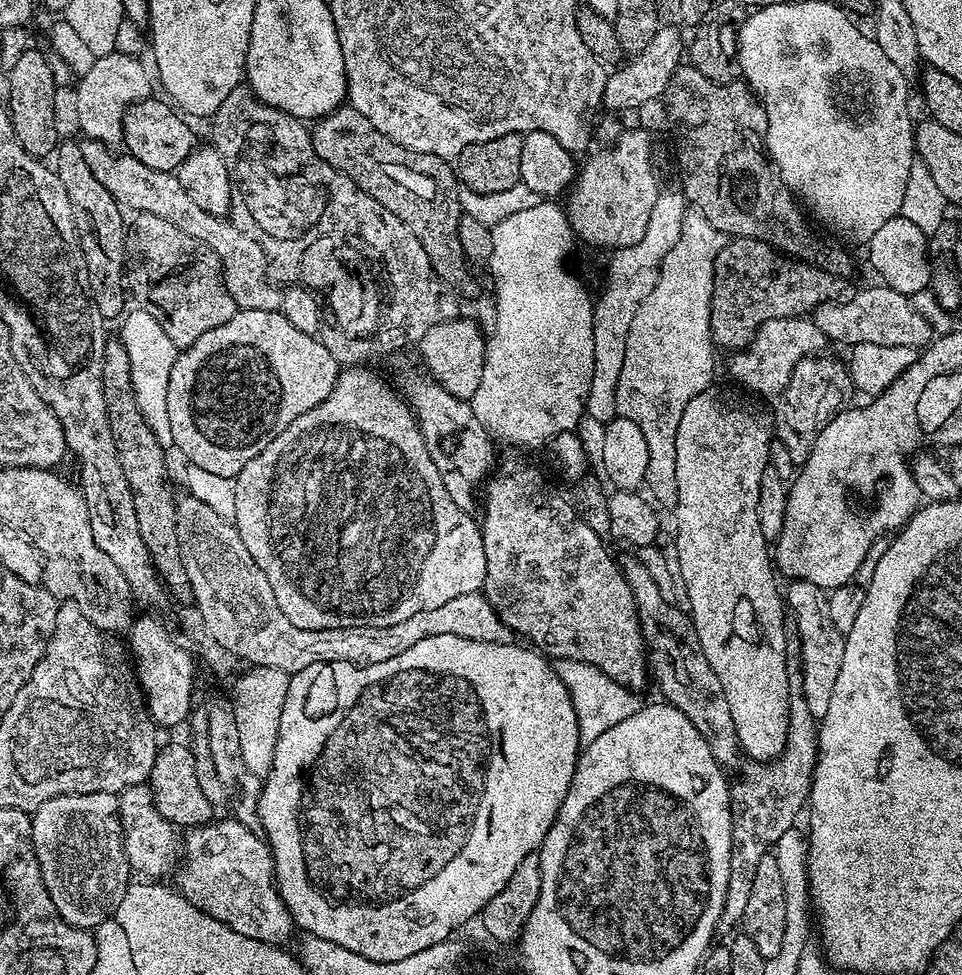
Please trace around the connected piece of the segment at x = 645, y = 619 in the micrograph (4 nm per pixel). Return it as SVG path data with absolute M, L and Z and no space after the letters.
M630 554L620 560L623 576L634 594L636 613L640 619L640 629L648 657L648 670L654 684L660 687L665 701L673 704L706 738L710 754L719 762L721 768L739 769L742 761L742 749L738 734L734 730L734 717L730 714L730 702L726 702L726 690L718 682L718 674L710 670L706 654L702 654L702 642L698 642L698 630L694 630L691 615L685 609L669 602L648 573L648 569L635 556Z

